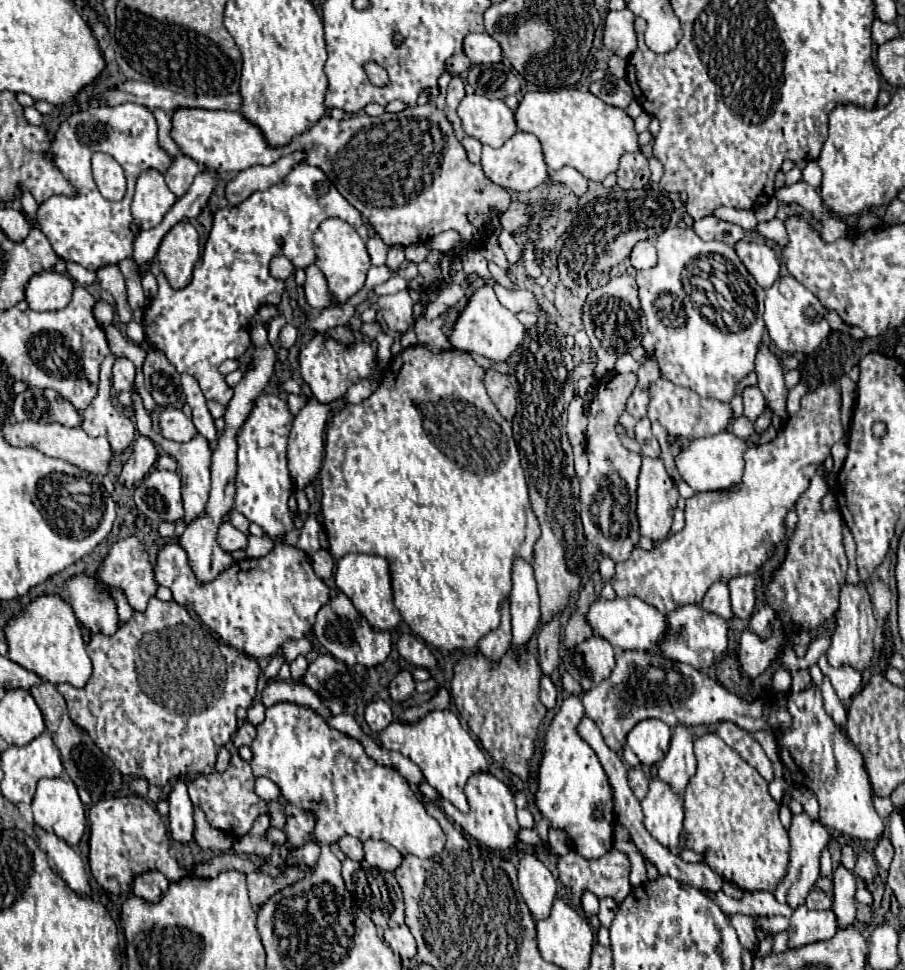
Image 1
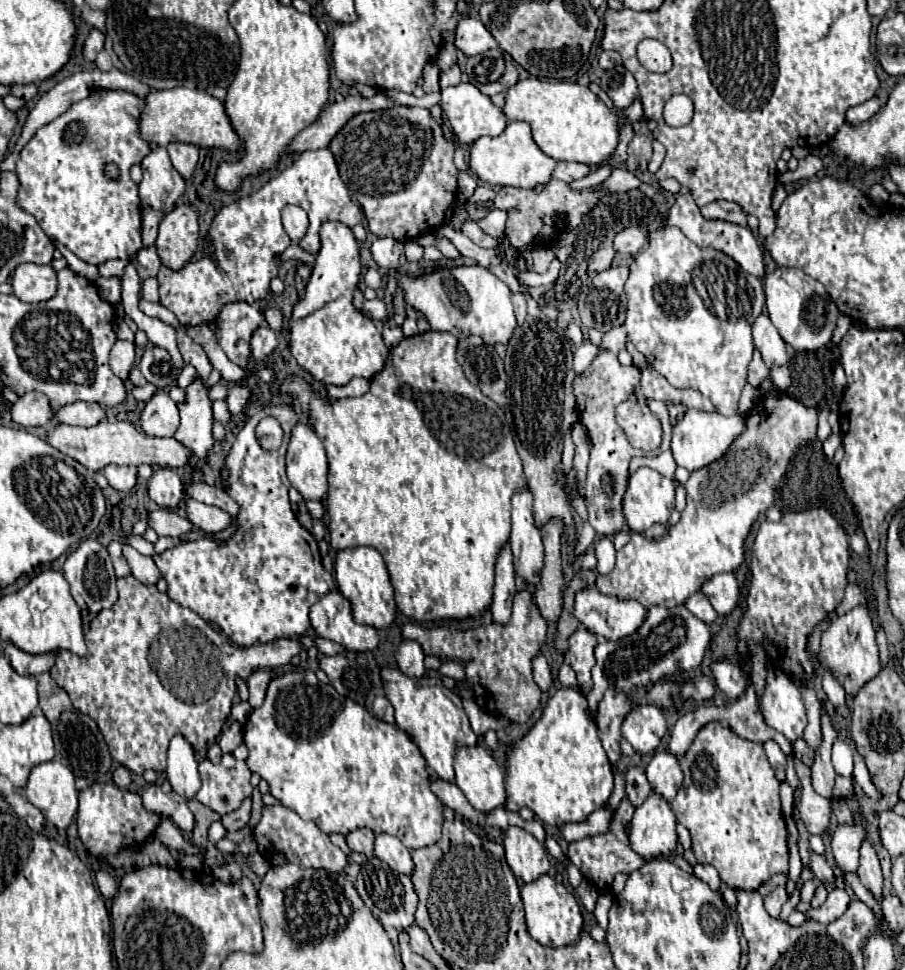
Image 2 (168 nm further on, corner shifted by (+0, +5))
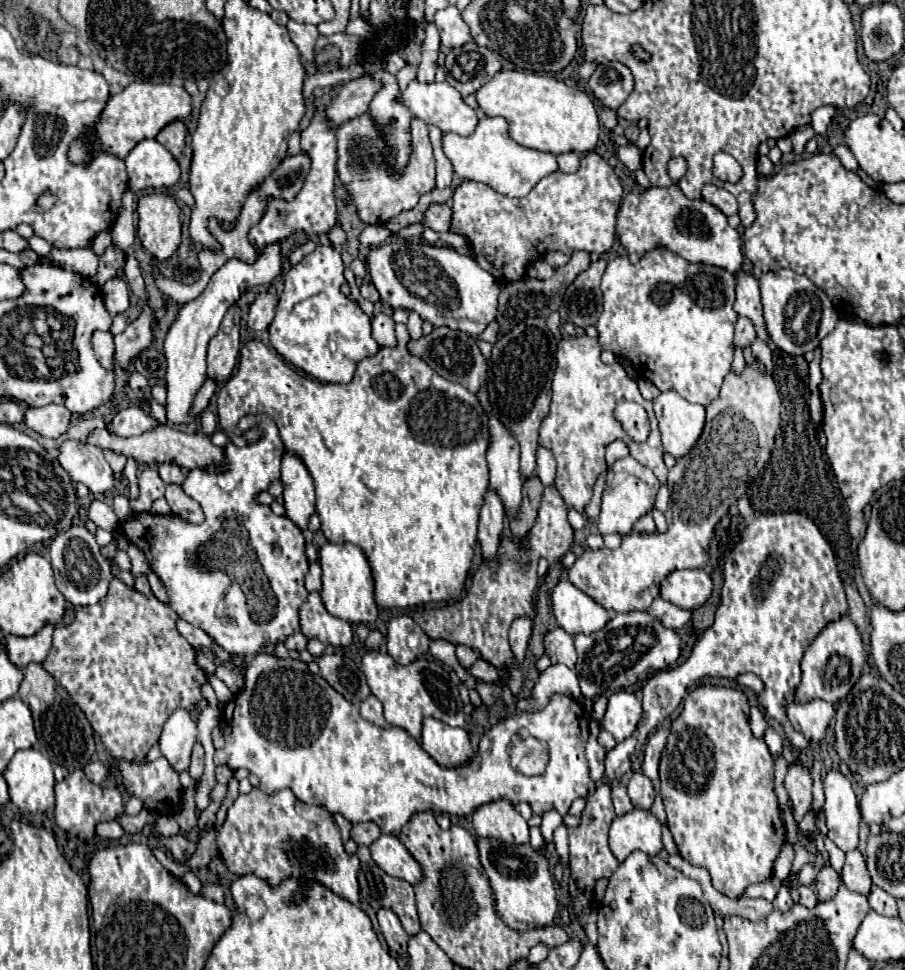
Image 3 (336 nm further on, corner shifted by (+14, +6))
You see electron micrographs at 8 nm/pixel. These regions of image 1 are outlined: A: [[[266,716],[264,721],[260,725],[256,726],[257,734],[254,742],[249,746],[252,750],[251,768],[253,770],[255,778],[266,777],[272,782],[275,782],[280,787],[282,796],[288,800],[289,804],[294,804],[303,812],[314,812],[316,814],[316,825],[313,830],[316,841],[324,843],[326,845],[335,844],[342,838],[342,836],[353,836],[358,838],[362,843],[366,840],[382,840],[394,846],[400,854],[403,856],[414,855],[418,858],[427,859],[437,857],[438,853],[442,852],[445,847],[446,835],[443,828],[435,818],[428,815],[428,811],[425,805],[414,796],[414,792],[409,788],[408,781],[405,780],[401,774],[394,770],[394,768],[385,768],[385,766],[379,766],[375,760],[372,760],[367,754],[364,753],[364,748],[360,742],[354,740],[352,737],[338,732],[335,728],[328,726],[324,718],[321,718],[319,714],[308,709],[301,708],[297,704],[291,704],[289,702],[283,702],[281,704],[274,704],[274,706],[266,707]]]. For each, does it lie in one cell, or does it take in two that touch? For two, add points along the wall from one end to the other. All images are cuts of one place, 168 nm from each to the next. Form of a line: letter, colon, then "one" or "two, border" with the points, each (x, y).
A: one

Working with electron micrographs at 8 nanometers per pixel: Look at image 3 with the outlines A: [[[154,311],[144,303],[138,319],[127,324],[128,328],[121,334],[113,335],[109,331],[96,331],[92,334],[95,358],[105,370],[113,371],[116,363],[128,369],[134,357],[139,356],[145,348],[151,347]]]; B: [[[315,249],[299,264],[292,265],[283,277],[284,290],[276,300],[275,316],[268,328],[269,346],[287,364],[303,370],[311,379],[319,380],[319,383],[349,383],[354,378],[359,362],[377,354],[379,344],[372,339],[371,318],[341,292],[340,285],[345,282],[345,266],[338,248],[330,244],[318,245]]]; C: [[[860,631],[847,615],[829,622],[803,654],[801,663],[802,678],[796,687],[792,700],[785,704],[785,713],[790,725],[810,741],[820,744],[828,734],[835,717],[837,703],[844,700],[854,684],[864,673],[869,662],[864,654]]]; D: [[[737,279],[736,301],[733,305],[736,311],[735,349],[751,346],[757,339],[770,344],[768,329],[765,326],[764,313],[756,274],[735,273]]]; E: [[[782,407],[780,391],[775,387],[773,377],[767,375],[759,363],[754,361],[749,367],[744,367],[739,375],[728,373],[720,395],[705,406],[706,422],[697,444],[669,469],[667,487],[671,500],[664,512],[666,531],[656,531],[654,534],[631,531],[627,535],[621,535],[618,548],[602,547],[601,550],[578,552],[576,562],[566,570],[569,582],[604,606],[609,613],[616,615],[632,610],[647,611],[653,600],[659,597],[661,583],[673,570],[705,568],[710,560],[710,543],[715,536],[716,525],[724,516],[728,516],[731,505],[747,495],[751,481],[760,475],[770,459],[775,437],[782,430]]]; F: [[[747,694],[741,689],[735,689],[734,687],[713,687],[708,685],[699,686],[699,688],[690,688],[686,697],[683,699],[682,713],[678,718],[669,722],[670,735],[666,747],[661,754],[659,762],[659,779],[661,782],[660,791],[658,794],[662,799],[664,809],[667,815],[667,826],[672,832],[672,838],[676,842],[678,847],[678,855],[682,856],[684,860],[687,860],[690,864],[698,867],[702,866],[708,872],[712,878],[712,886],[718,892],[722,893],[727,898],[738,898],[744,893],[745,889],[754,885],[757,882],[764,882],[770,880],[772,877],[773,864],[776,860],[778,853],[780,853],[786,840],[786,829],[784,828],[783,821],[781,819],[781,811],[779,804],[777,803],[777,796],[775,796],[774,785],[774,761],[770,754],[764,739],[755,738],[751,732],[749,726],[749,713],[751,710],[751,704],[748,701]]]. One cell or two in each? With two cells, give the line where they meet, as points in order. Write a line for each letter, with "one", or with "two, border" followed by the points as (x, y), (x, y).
A: two, border (113, 335), (114, 349), (115, 363)
B: one
C: two, border (793, 699), (805, 702), (814, 698), (821, 698), (830, 701), (835, 706)
D: two, border (739, 317), (747, 317), (751, 321), (757, 338)
E: one
F: one

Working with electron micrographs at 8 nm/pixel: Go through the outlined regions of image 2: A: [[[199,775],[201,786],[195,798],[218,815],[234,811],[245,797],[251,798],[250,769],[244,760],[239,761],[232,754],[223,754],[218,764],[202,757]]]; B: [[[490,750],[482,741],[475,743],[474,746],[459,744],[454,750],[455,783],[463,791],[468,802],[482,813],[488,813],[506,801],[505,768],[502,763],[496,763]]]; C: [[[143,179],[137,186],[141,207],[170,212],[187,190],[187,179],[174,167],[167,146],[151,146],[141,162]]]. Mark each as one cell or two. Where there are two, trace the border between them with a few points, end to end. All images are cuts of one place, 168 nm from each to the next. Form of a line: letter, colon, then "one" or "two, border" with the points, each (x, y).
A: one
B: one
C: one

